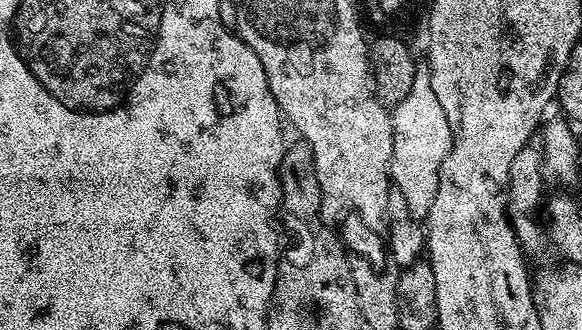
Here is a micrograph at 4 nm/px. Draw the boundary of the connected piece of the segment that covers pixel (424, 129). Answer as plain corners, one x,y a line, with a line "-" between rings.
418,68
415,83
411,83
411,91
407,91
407,99
392,106
391,116
393,154
389,175
403,199
407,199
413,218
424,219
431,211
431,203
435,203
435,191
439,191
439,171
453,145
453,132
447,123
447,115
443,115
443,106
431,87
428,68

